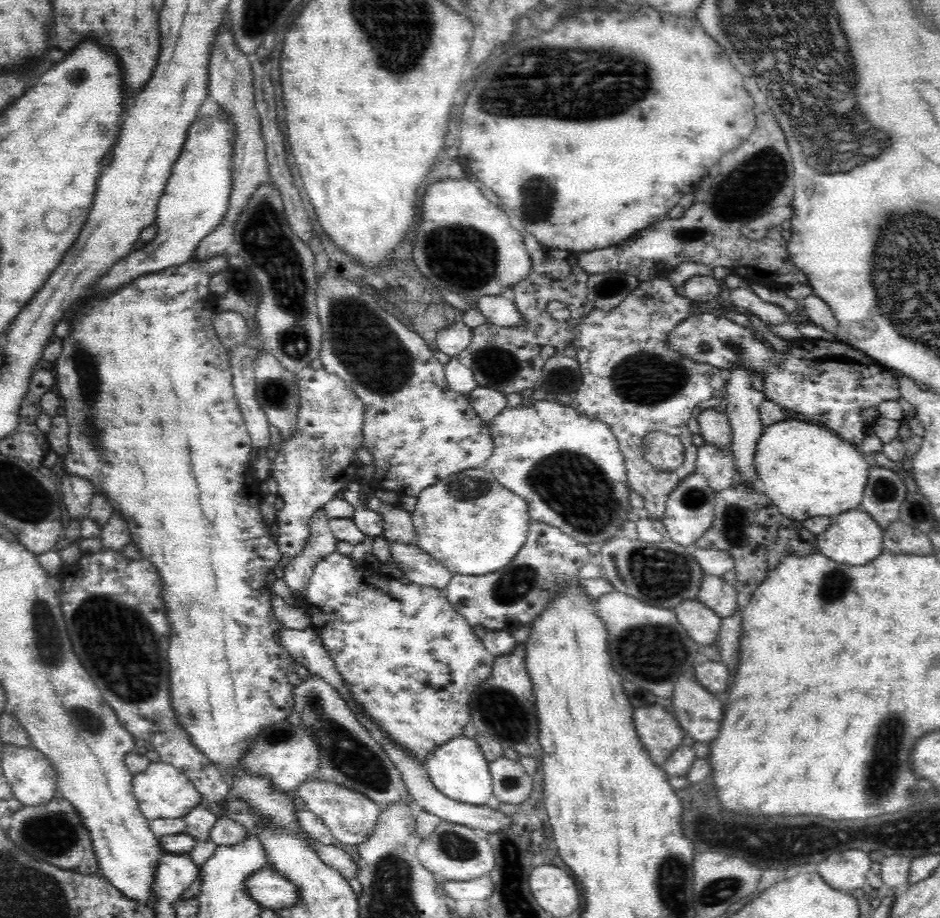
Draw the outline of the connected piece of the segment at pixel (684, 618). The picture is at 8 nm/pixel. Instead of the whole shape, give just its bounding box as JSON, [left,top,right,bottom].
[673,598,722,647]

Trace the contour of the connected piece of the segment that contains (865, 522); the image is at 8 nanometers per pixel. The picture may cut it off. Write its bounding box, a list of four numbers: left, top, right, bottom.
[817,508,884,566]

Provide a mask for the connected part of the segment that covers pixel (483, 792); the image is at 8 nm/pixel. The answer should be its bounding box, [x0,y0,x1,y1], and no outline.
[424,735,493,805]

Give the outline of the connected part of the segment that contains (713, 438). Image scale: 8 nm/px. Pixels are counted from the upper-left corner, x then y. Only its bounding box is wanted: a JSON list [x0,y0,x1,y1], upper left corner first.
[696,407,733,449]

